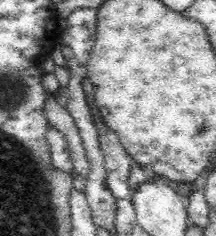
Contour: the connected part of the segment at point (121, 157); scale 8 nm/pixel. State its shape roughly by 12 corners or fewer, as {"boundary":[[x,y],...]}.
{"boundary":[[94,84],[82,87],[106,170],[106,187],[117,199],[131,197],[134,161],[97,109]]}

